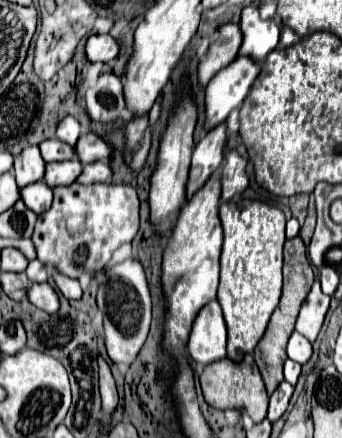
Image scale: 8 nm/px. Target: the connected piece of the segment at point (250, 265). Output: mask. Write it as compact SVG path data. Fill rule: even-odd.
M237 197L221 203L219 217L225 241L221 253L221 283L217 301L223 309L229 331L227 357L241 361L247 353L253 353L281 297L285 215L275 205Z

